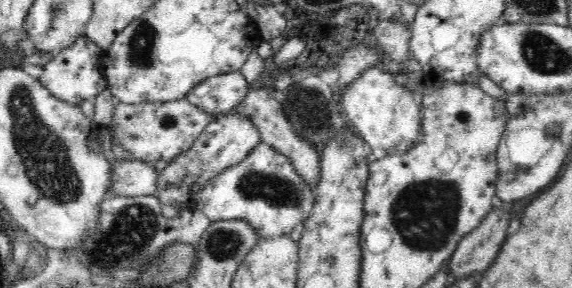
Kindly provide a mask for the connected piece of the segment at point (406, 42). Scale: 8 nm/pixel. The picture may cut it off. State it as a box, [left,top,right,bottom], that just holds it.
[373,16,412,64]

